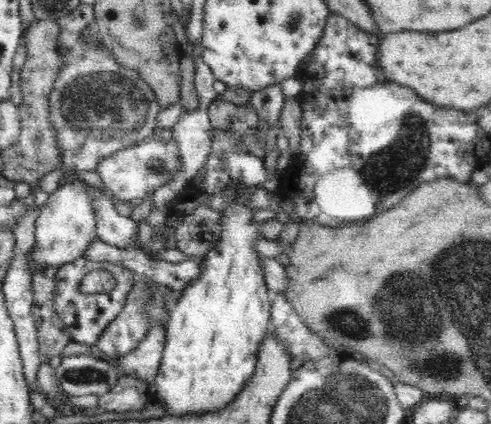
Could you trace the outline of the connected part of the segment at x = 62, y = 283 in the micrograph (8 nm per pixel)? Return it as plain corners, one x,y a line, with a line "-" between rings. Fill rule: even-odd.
83,257
60,267
55,277
55,296
52,302
54,302
54,311
58,313
58,318
62,319
62,322
66,324
66,330
70,331
71,339
88,346
96,346
97,340
101,338
106,328
122,312
136,279
135,273
122,265
108,261
94,262
-
92,271
111,272
112,277
120,282
120,298
88,298
86,293
82,293
78,286
82,284
82,278

